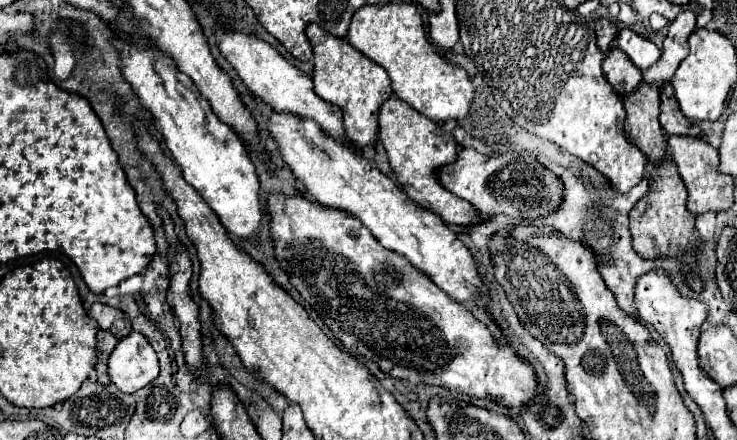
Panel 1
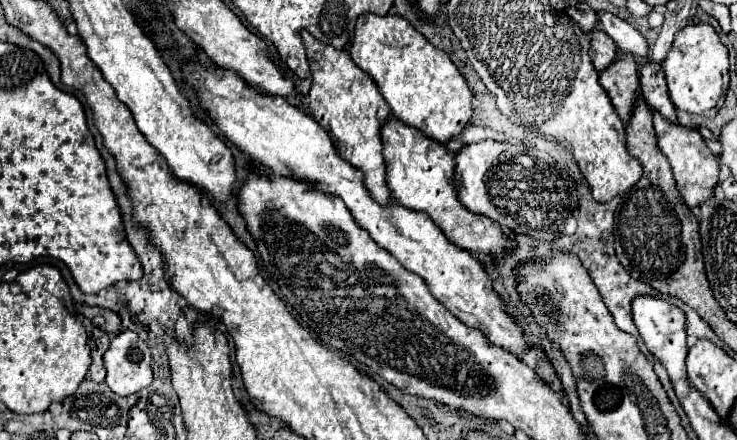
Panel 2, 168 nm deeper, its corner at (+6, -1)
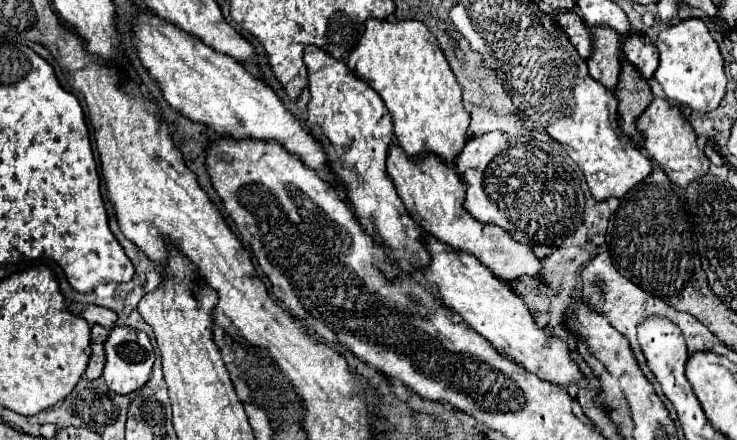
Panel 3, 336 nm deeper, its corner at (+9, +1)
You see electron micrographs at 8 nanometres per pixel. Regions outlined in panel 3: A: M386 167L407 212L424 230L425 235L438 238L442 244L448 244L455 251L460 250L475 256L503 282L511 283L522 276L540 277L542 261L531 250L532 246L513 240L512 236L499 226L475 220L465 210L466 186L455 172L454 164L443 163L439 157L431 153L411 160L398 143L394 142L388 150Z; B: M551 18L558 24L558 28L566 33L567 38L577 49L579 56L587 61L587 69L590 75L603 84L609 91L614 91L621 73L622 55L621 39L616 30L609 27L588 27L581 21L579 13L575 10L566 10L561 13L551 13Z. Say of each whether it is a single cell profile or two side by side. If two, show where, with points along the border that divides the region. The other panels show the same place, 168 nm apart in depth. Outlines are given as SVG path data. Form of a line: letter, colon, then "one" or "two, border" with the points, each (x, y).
A: one
B: two, border (590, 27), (591, 50), (586, 59)

